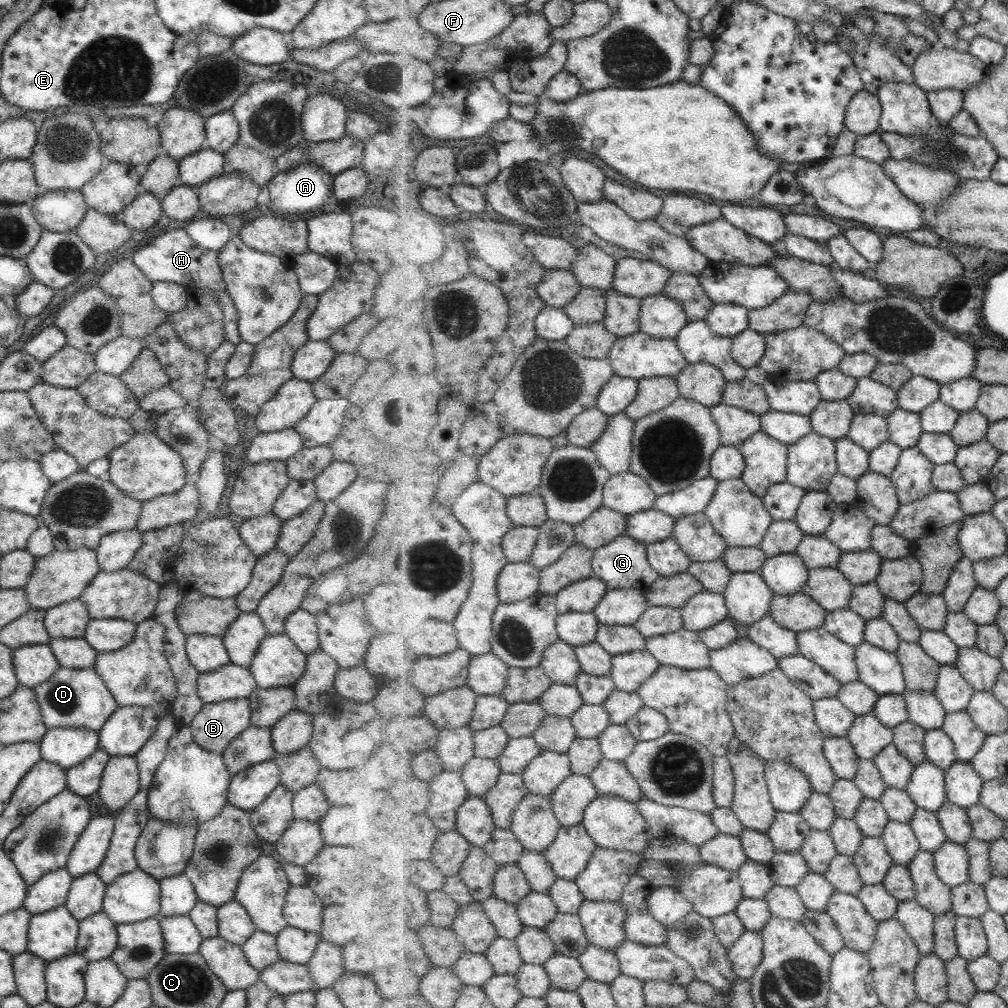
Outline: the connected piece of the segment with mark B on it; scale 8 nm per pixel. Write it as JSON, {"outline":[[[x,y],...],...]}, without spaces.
{"outline":[[[246,699],[223,700],[203,704],[188,727],[199,748],[220,755],[240,732],[250,726],[249,718]]]}

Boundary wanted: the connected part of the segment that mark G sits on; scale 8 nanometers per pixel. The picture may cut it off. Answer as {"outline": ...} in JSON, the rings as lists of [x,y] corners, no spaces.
{"outline":[[[627,534],[618,536],[611,543],[595,551],[596,554],[592,560],[594,577],[604,581],[609,589],[634,588],[645,594],[661,578],[661,575],[649,563],[648,545],[635,540],[632,536]]]}

